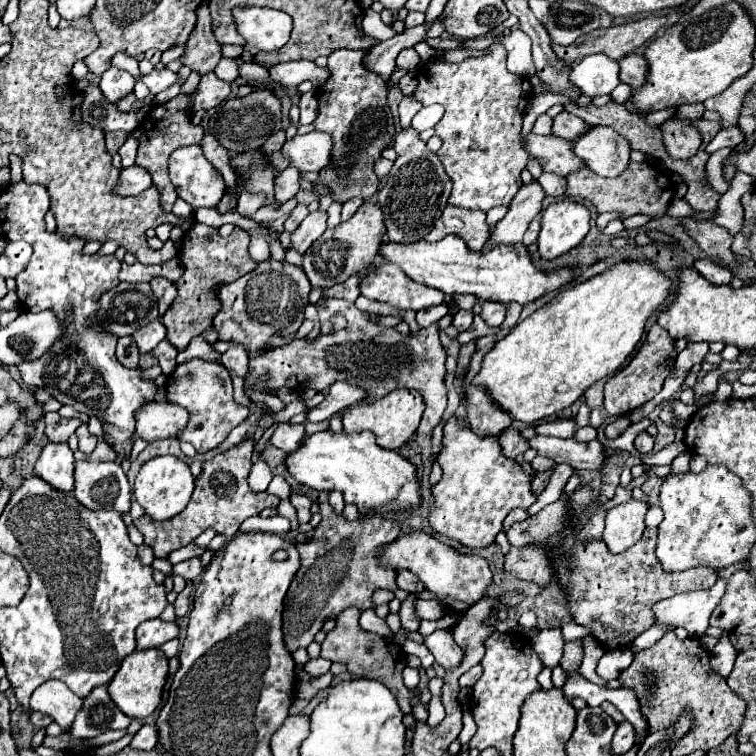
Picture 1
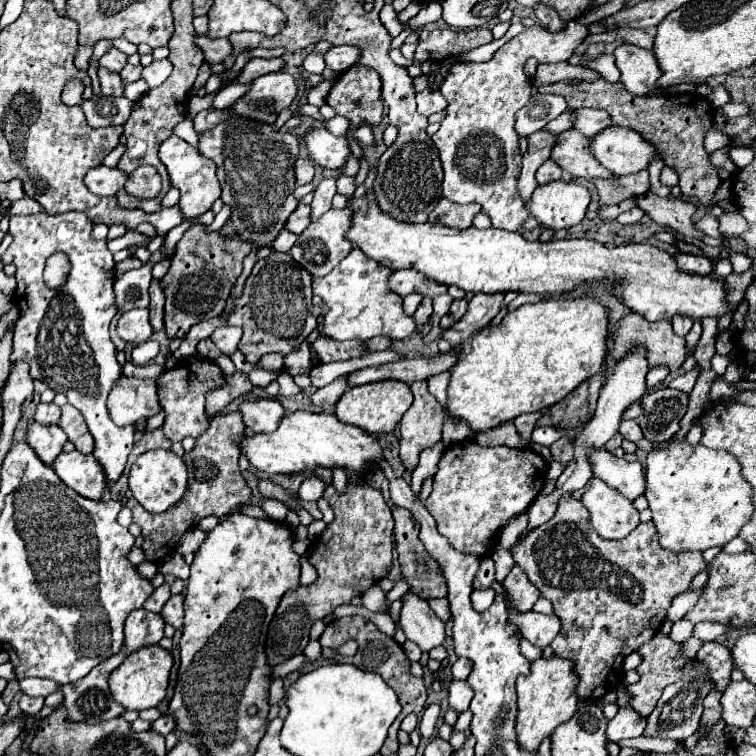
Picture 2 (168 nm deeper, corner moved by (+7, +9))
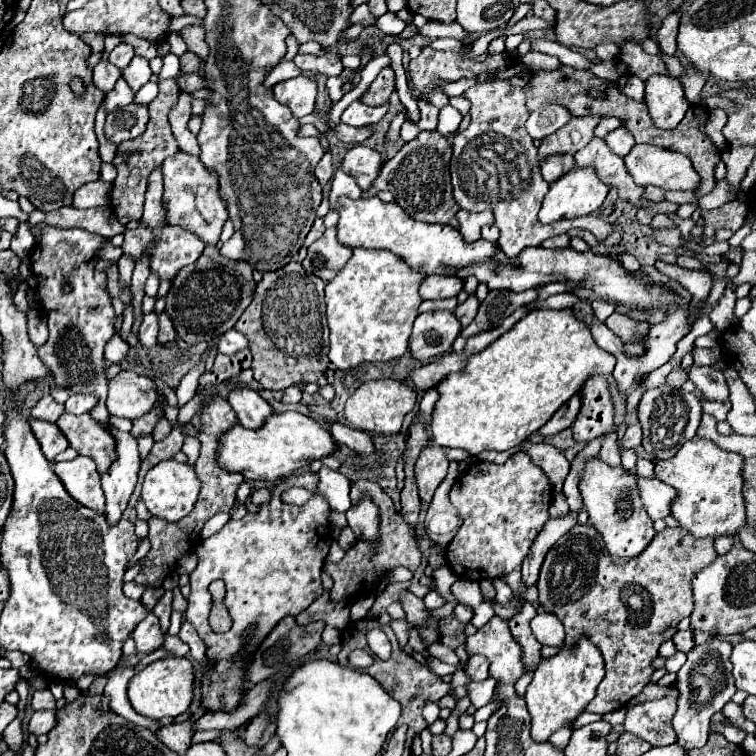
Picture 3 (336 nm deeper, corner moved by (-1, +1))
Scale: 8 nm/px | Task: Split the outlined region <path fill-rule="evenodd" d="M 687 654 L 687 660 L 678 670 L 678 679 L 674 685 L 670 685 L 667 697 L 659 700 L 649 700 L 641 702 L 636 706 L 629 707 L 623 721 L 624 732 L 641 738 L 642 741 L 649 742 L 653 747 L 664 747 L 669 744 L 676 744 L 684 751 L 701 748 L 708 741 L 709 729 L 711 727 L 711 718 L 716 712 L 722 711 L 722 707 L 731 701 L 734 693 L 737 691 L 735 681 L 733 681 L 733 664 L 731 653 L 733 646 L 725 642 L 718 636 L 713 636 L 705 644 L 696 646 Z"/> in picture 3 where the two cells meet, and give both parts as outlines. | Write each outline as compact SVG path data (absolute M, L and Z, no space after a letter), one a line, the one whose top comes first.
M713 636L705 644L696 646L687 654L687 660L678 670L675 688L679 692L676 711L672 717L672 729L676 734L677 746L684 751L701 748L708 741L711 718L731 701L737 691L733 681L731 653L733 646L718 636Z
M670 685L667 697L629 707L623 721L624 732L649 742L653 747L675 744L676 734L673 733L671 722L678 696L675 685Z

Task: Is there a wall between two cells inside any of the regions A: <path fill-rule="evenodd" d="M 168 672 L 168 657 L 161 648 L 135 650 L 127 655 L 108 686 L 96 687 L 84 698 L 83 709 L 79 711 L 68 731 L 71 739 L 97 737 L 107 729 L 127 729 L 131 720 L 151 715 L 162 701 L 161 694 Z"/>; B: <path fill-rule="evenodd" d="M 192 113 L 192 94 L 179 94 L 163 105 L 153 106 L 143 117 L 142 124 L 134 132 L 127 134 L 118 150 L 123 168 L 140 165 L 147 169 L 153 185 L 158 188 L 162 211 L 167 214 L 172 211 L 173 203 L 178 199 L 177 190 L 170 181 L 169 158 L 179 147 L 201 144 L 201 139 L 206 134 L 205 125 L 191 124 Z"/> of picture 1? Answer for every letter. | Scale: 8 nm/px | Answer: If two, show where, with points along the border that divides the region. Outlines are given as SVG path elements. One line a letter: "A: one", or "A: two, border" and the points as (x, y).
A: two, border (107, 686), (106, 689), (112, 702), (132, 719)
B: two, border (135, 131), (139, 141), (135, 157), (136, 164)

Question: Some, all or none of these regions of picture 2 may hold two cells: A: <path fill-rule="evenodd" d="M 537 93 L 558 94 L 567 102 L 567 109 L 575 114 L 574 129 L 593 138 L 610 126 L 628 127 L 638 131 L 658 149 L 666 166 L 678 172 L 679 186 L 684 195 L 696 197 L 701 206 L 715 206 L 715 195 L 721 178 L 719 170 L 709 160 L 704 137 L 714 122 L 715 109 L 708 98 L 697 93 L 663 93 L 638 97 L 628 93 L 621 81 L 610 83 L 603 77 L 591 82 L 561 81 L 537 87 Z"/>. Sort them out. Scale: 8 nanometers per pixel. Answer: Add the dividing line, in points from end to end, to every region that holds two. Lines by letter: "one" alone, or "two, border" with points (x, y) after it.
A: two, border (573, 111), (580, 107), (600, 108), (608, 114), (613, 124)

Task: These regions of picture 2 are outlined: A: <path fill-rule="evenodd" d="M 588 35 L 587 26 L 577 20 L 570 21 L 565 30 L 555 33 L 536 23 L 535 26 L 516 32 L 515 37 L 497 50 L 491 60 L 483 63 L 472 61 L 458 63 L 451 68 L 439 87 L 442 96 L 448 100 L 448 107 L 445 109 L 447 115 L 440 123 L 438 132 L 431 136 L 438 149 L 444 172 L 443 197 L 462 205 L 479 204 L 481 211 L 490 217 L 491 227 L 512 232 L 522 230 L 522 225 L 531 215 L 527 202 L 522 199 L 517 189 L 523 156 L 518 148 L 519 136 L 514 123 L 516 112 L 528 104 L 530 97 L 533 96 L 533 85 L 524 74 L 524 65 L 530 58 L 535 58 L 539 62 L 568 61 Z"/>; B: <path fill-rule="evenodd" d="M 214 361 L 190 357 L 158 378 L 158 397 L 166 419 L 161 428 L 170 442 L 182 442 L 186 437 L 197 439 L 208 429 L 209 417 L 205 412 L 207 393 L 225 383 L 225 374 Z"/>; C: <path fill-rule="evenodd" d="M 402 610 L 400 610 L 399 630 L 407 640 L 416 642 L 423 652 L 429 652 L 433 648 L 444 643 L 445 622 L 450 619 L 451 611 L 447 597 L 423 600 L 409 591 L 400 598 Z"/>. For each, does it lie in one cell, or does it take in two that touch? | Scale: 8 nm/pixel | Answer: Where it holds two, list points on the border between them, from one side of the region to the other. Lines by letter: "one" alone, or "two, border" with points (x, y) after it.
A: one
B: one
C: two, border (427, 600), (429, 607), (444, 622)

